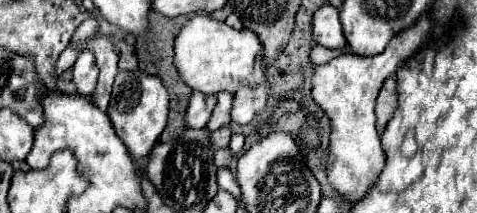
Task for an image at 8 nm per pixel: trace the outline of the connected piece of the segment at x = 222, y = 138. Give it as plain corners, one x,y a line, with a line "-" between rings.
228,125
216,129
216,131
212,133
212,143
214,143
214,147
216,147
216,149
220,149
220,147
228,147
228,143
230,143
230,135
232,135
232,129
230,129

